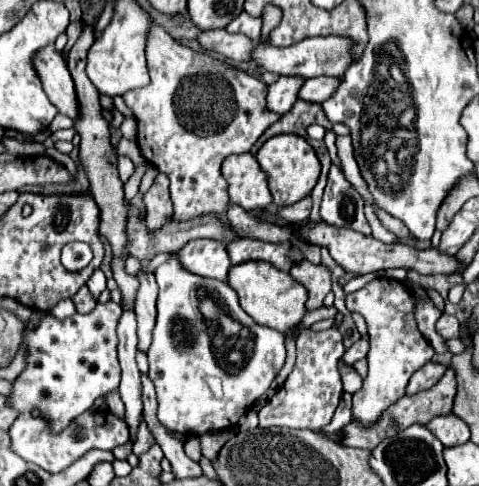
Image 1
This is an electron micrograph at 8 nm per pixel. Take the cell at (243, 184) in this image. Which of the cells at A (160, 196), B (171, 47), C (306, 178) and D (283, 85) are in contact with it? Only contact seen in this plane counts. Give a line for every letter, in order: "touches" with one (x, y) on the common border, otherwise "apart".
A: apart
B: touches (223, 175)
C: touches (266, 179)
D: apart

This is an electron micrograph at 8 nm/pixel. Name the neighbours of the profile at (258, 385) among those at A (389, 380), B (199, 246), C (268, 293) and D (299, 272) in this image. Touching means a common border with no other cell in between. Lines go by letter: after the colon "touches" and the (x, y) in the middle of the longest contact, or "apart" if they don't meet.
A: apart
B: touches (196, 274)
C: touches (249, 314)
D: apart

